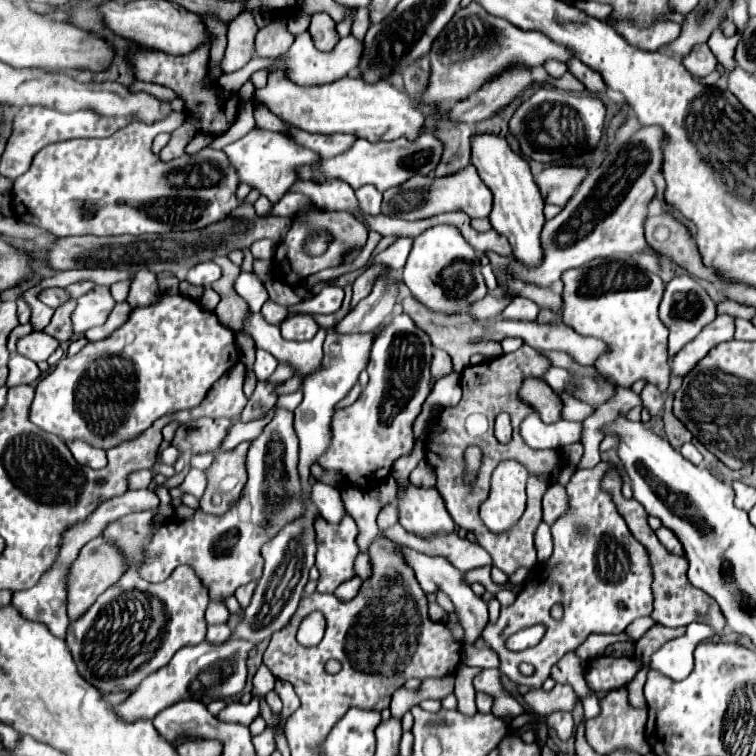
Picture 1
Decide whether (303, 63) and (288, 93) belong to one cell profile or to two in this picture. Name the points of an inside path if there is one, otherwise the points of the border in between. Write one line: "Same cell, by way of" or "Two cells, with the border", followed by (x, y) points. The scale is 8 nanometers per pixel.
Two cells, with the border (269, 73), (283, 71), (283, 75), (286, 75), (286, 78), (291, 80), (291, 83), (297, 84), (299, 87), (331, 84), (352, 74)

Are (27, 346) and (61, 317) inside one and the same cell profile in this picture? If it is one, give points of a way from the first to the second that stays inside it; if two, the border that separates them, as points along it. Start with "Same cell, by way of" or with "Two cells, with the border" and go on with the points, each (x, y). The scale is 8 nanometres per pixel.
Two cells, with the border (44, 331), (46, 332), (46, 334), (54, 336), (54, 338), (56, 340), (59, 340), (62, 343), (62, 345)

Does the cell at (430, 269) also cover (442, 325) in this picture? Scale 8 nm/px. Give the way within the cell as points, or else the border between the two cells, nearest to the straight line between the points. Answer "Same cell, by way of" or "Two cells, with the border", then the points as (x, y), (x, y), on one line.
Two cells, with the border (408, 293), (413, 295), (426, 308), (441, 315), (451, 316), (469, 313)

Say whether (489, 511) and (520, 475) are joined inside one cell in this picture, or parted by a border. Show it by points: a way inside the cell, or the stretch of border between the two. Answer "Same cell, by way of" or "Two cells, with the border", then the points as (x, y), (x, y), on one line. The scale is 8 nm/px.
Same cell, by way of (507, 493)

